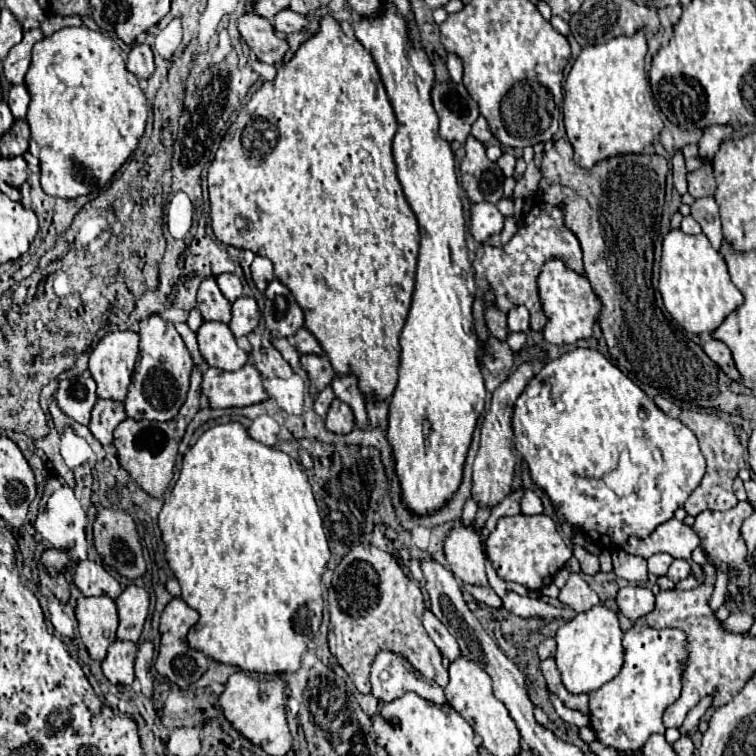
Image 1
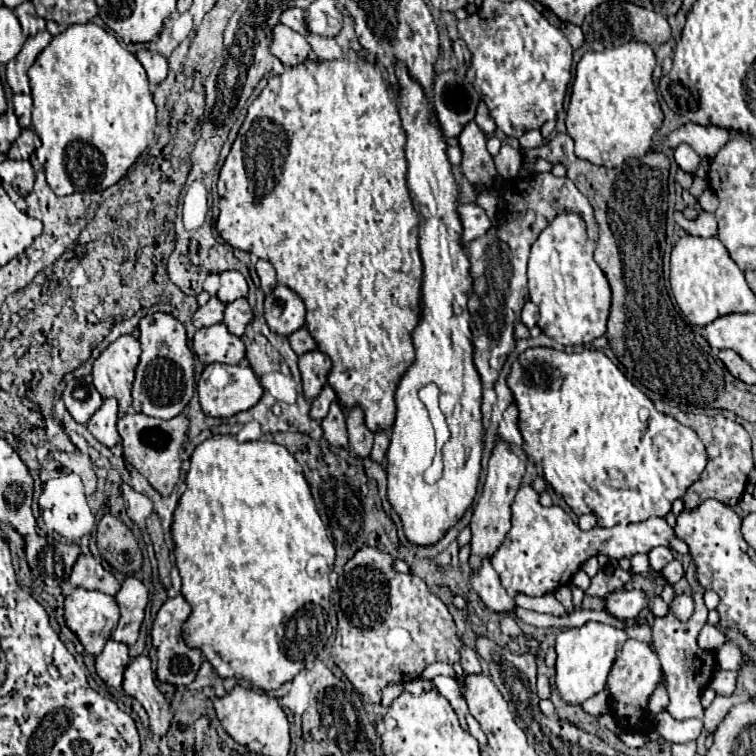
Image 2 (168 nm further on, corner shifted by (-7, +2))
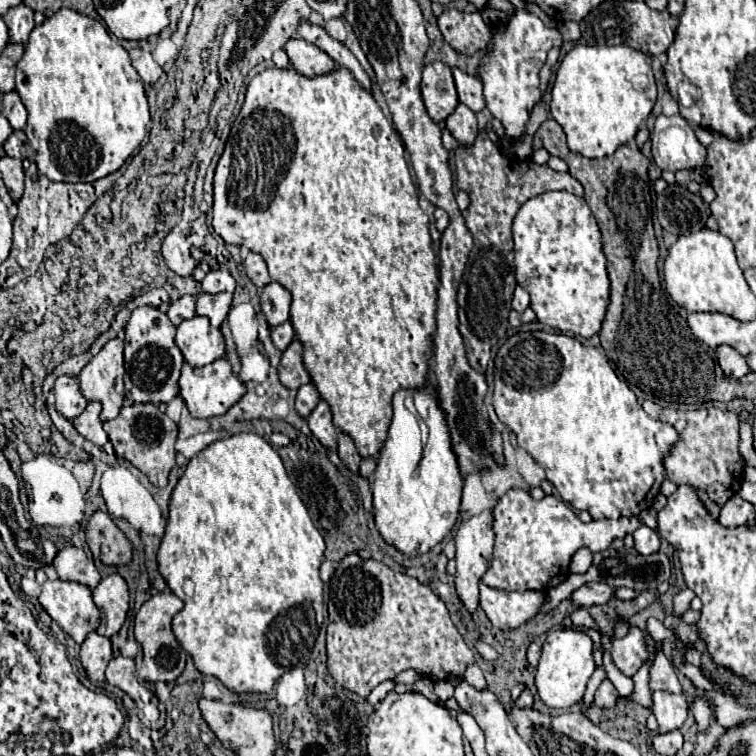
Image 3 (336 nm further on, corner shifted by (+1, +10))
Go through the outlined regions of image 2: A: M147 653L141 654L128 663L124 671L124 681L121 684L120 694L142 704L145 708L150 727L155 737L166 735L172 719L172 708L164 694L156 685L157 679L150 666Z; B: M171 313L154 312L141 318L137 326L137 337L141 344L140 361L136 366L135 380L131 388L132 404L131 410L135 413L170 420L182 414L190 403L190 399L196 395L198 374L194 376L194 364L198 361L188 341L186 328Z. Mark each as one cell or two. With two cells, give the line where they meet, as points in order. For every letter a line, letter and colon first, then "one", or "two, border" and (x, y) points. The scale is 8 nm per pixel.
A: one
B: one

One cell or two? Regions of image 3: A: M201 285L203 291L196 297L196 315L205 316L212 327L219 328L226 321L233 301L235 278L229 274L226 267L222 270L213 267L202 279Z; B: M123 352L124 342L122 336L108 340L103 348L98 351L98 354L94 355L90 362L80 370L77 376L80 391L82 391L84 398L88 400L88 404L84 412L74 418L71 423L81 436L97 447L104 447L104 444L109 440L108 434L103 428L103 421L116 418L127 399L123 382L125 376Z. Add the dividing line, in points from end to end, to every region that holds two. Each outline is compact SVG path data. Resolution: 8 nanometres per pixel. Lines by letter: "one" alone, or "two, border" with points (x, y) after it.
A: two, border (203, 291), (208, 293), (228, 291), (232, 293)
B: two, border (88, 402), (97, 401), (99, 403), (101, 406), (99, 416), (103, 420)

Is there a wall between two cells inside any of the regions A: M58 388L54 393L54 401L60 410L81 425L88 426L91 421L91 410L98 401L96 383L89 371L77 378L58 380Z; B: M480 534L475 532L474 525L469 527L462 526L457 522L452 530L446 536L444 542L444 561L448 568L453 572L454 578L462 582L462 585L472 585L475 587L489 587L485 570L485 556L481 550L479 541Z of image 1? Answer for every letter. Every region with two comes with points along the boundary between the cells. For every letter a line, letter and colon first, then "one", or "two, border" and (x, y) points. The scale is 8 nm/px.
A: one
B: one

